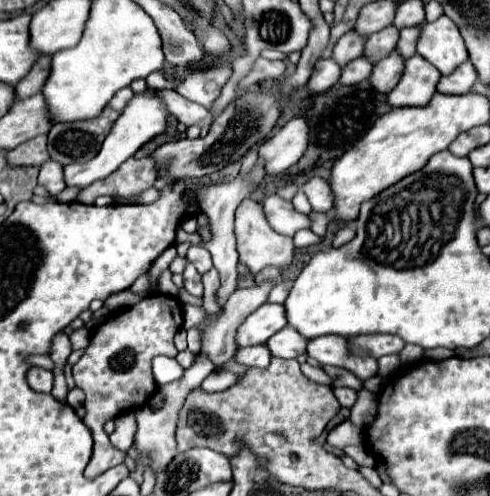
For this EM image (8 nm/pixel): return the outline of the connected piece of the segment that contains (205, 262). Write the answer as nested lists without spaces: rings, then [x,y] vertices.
[[[190,247],[188,249],[188,255],[186,259],[190,263],[194,263],[194,267],[198,269],[200,275],[204,275],[206,271],[212,269],[212,259],[210,259],[210,253],[204,249],[204,247]]]

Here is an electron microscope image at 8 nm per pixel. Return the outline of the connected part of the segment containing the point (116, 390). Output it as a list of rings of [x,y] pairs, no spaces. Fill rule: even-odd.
[[[152,293],[140,303],[106,317],[98,323],[90,333],[90,345],[80,361],[72,369],[72,377],[76,387],[86,393],[84,401],[84,423],[92,431],[94,437],[94,453],[84,471],[88,479],[104,473],[106,469],[120,465],[126,453],[114,449],[109,435],[104,431],[104,423],[108,419],[116,419],[122,413],[136,411],[148,403],[148,399],[156,393],[156,381],[152,375],[152,359],[156,355],[176,355],[174,335],[184,323],[184,307],[176,297]]]

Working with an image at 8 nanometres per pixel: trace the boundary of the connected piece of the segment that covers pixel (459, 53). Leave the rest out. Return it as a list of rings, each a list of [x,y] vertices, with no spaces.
[[[446,15],[432,23],[424,23],[420,29],[416,51],[442,75],[454,73],[454,69],[468,59],[462,35]]]

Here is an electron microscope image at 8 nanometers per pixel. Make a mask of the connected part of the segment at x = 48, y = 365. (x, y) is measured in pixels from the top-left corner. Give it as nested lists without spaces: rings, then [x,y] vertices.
[[[49,354],[30,356],[27,358],[27,362],[31,366],[42,367],[44,369],[51,370],[51,371],[54,369],[54,363],[50,358]]]

